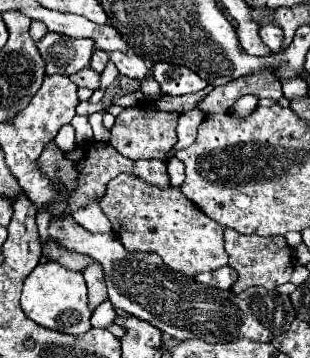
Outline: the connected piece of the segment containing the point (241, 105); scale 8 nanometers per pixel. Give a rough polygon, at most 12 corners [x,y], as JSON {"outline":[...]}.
{"outline":[[244,95],[234,103],[232,115],[248,117],[258,105],[256,95]]}

